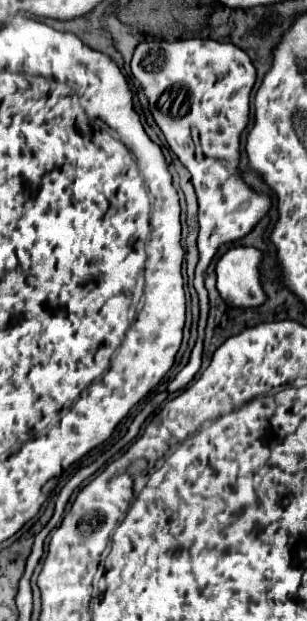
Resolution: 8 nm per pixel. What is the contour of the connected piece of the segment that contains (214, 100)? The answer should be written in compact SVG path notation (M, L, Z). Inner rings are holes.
M184 39L184 41L142 41L132 57L130 65L132 77L140 81L144 95L150 103L150 113L158 127L162 129L170 149L176 153L180 163L190 171L192 185L198 195L198 251L200 261L196 267L194 289L200 297L200 319L198 319L198 339L190 353L186 367L174 377L167 389L156 395L156 405L146 405L134 417L127 433L105 451L96 463L90 463L76 471L76 475L62 487L56 499L54 515L60 519L72 491L104 467L117 453L130 444L140 434L143 424L155 410L167 400L168 395L186 387L200 369L204 327L208 319L208 291L204 289L204 273L224 243L232 243L248 235L254 225L268 215L272 201L268 195L256 193L246 185L240 171L240 135L248 125L250 117L250 91L256 83L256 69L250 57L232 43L218 43L210 39Z

